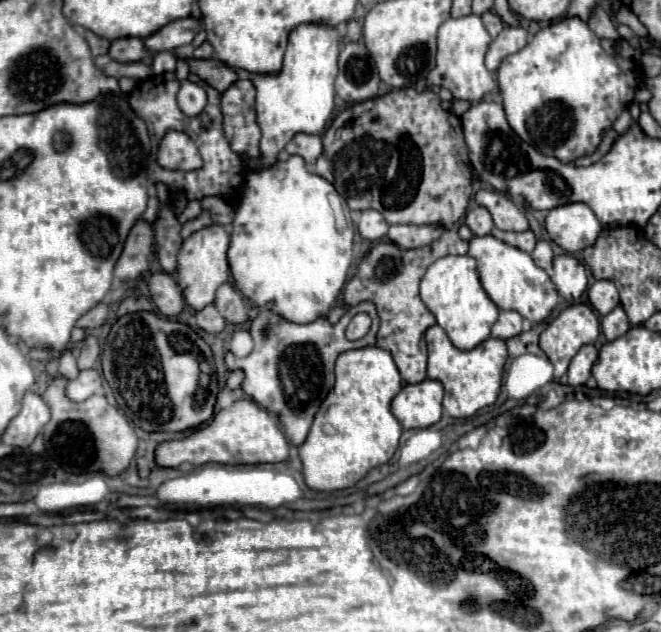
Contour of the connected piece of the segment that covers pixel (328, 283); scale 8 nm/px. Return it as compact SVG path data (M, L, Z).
M292 155L286 161L276 161L266 169L248 173L232 221L228 263L236 287L252 303L272 309L274 313L288 317L288 321L308 323L316 317L328 315L336 297L340 295L352 263L352 239L354 227L346 201L336 197L330 181L308 171L302 157Z

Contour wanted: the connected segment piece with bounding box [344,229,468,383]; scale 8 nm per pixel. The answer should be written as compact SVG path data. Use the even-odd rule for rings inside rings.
M448 229L438 241L418 249L402 249L392 241L380 241L360 261L358 273L344 287L346 305L356 305L360 301L376 303L380 315L380 333L376 337L376 347L392 353L392 359L406 383L420 383L426 379L426 345L422 345L422 339L424 331L436 323L434 315L420 299L420 279L436 259L454 253L464 255L466 251L468 243L458 237L456 229Z

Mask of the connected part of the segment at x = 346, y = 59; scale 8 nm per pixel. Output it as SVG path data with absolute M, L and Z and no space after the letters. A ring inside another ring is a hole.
M362 41L346 43L340 51L340 71L336 77L336 93L346 103L366 101L378 95L380 75L374 59Z

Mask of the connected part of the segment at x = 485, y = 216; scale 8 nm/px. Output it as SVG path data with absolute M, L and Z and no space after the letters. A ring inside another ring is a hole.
M474 207L466 213L466 225L472 229L474 235L488 235L494 227L492 215L484 207Z

